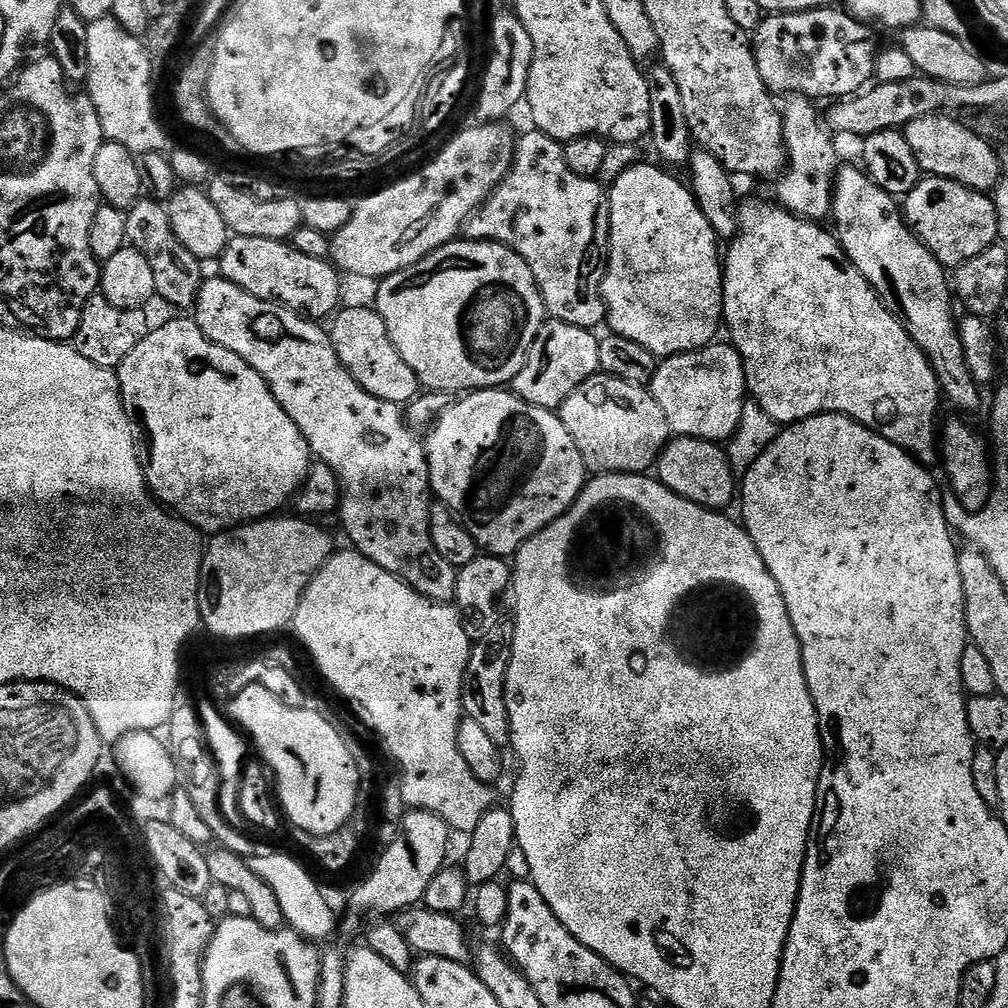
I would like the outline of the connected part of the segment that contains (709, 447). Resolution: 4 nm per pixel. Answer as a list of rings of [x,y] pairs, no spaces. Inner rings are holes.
[[[676,436],[669,439],[658,461],[660,483],[682,499],[694,502],[699,508],[724,510],[728,503],[738,496],[738,476],[732,471],[728,453],[719,443],[699,440],[689,436]]]

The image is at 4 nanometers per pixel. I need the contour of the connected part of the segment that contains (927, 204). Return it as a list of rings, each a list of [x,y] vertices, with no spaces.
[[[941,176],[921,179],[909,196],[903,197],[902,211],[908,227],[931,250],[936,261],[948,270],[959,268],[998,240],[993,197]]]

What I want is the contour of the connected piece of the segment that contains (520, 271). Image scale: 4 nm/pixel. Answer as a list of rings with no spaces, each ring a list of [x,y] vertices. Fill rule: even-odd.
[[[467,238],[452,240],[449,244],[443,244],[441,248],[431,252],[426,258],[422,258],[422,262],[384,277],[383,280],[379,281],[377,288],[380,289],[376,292],[374,307],[379,312],[382,322],[386,322],[390,342],[394,342],[398,354],[402,354],[406,366],[410,366],[410,370],[414,370],[414,374],[420,379],[421,385],[433,392],[460,394],[465,390],[499,388],[511,385],[512,379],[522,370],[522,366],[538,338],[540,328],[546,322],[544,299],[530,266],[526,266],[526,262],[517,252],[512,252],[504,244],[498,244],[490,240],[470,240]]]

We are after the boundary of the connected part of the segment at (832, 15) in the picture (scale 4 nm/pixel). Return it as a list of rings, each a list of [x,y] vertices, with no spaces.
[[[839,7],[816,8],[813,12],[781,12],[779,14],[765,15],[763,23],[760,24],[759,30],[754,33],[754,51],[756,54],[756,65],[758,66],[758,74],[762,74],[762,82],[768,87],[768,91],[773,94],[785,92],[785,97],[806,96],[813,101],[820,102],[823,96],[836,96],[832,98],[851,98],[861,90],[869,87],[870,81],[876,75],[876,57],[878,55],[878,47],[876,48],[876,36],[871,32],[867,23],[861,22],[855,16],[847,11],[841,10]]]

